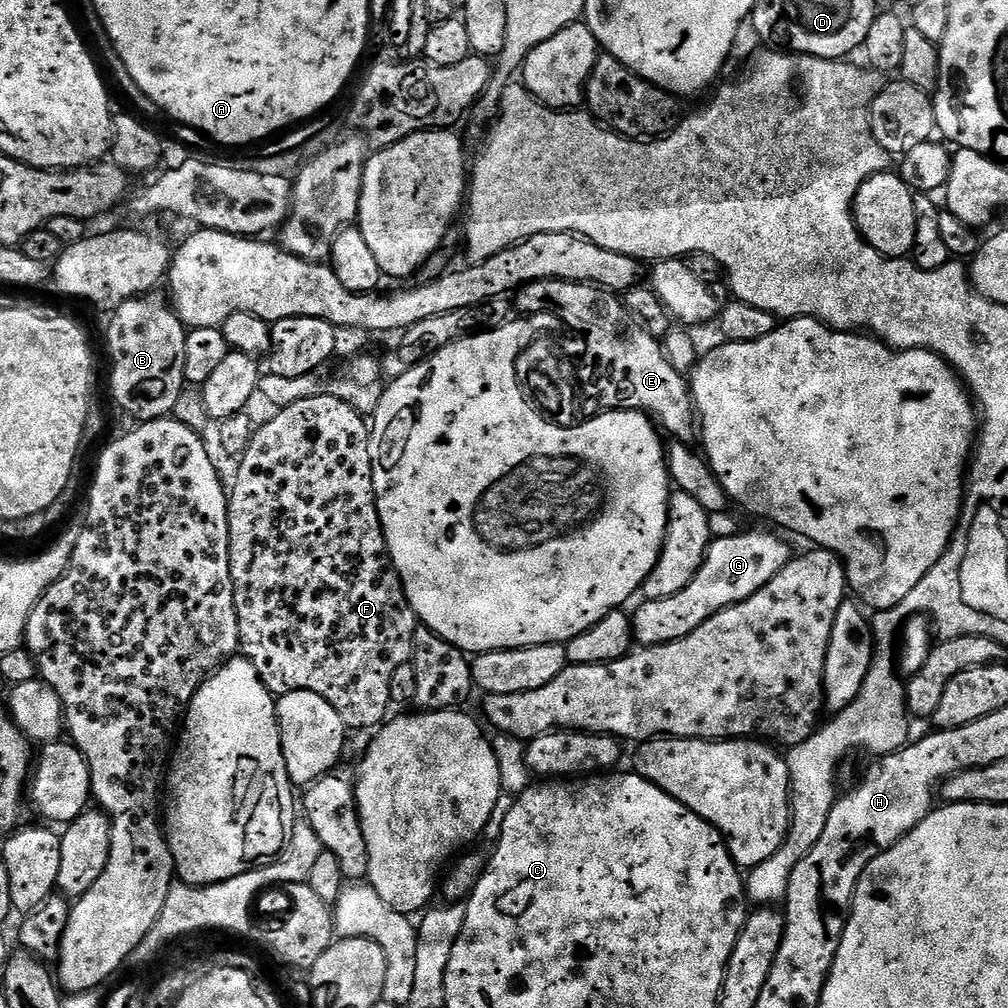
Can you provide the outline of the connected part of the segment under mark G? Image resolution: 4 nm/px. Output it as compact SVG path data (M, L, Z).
M740 530L736 536L717 536L708 547L708 558L694 574L686 590L678 590L670 598L644 600L641 608L631 613L632 635L637 645L653 648L686 638L702 622L724 608L741 604L766 586L793 559L794 551L784 540L772 532L746 532Z

